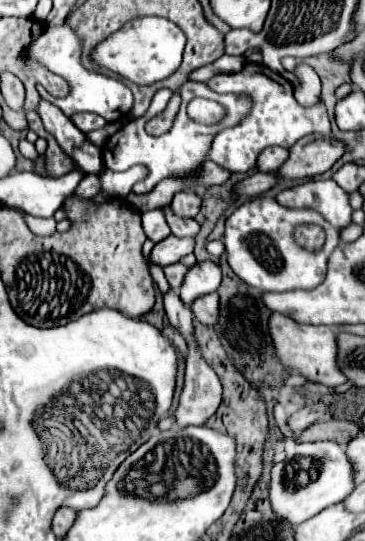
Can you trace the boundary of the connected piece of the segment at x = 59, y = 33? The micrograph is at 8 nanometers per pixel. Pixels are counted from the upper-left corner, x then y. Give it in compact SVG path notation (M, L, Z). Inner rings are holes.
M57 26L57 28L47 28L31 46L29 46L29 56L39 62L41 66L45 66L49 72L61 76L67 84L69 84L69 94L65 98L55 98L51 96L41 84L37 84L37 90L41 94L41 98L49 100L51 104L59 106L63 110L65 116L73 116L77 112L95 112L103 118L107 118L107 122L115 122L121 120L129 114L131 106L133 106L133 94L131 90L109 76L101 76L101 74L91 74L87 72L81 62L79 62L79 50L81 50L81 42L79 38L71 32L69 26Z

